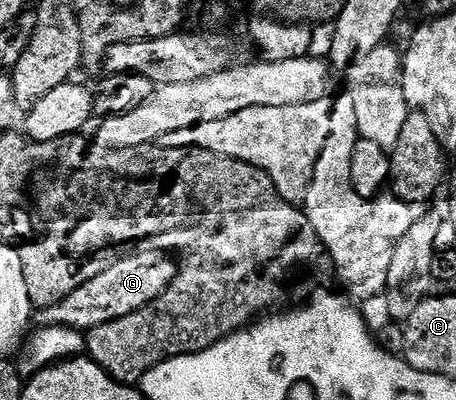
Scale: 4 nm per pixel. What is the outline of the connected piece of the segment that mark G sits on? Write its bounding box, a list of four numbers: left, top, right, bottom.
[35,252,178,333]

